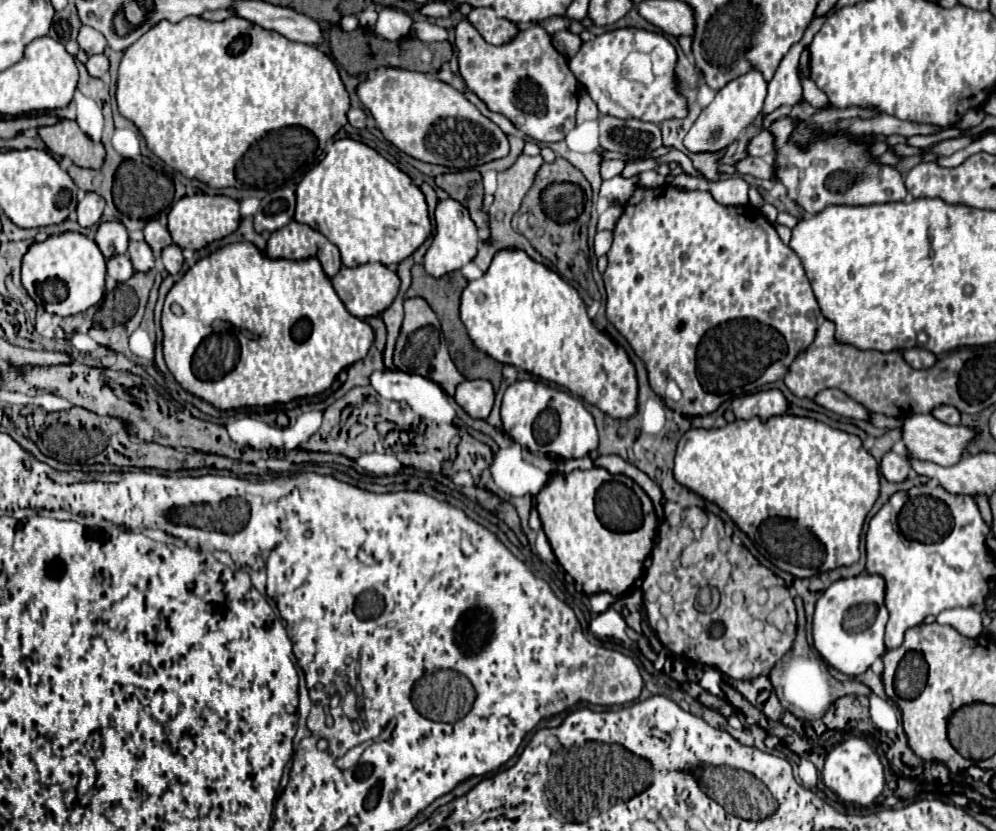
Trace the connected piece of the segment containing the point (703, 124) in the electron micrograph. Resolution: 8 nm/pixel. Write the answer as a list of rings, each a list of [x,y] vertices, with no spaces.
[[[750,70],[748,74],[726,84],[722,90],[716,92],[710,106],[700,112],[698,120],[686,134],[684,138],[686,150],[690,154],[702,154],[702,152],[720,152],[728,148],[740,136],[740,132],[746,126],[750,126],[756,120],[756,116],[762,112],[764,98],[766,98],[766,80],[758,70]]]

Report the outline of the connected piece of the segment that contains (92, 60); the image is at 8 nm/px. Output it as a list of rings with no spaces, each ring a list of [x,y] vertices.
[[[94,54],[94,56],[90,56],[88,62],[86,62],[86,70],[88,70],[90,76],[100,78],[102,74],[108,72],[108,58],[106,58],[104,54]]]

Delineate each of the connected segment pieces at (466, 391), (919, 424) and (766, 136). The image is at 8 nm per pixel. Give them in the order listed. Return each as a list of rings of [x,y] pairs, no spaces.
[[[464,380],[454,394],[458,406],[472,418],[488,418],[494,404],[494,390],[488,380]]]
[[[914,414],[914,416],[906,418],[902,424],[902,442],[906,446],[906,454],[910,458],[928,460],[928,462],[934,462],[940,466],[956,464],[962,458],[962,454],[966,452],[972,436],[974,436],[974,432],[970,428],[944,424],[944,422],[936,420],[932,414]]]
[[[766,126],[766,130],[762,130],[762,132],[750,142],[748,154],[750,154],[750,156],[774,154],[774,142],[776,142],[776,138],[774,138],[774,134],[772,134],[772,132],[768,130],[768,126]]]

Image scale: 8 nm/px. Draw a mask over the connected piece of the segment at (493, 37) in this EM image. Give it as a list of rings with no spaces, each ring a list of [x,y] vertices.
[[[472,8],[466,20],[472,22],[472,26],[476,26],[482,38],[490,44],[510,42],[510,36],[516,34],[516,24],[504,18],[498,18],[492,8]]]

